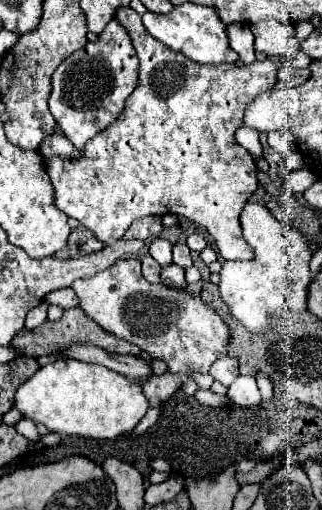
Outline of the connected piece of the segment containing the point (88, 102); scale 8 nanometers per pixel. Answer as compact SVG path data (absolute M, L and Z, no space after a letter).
M107 23L97 41L87 43L81 51L69 55L51 75L49 109L63 135L81 149L91 137L109 127L123 111L125 99L137 87L137 55L127 31L115 23Z

